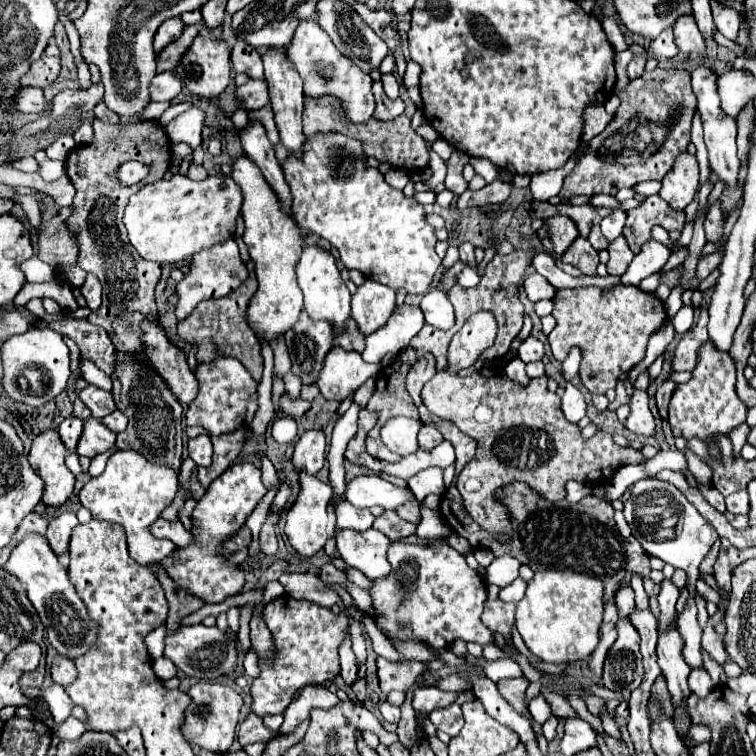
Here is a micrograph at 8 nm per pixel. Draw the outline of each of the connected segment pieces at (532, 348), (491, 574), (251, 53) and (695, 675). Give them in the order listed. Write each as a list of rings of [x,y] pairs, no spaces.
[[[528,336],[520,348],[518,348],[518,356],[524,360],[524,362],[534,362],[534,360],[540,360],[544,356],[544,344],[534,338],[534,336]]]
[[[512,556],[494,558],[494,562],[488,566],[488,582],[504,588],[518,578],[518,568],[520,568],[520,562]]]
[[[238,40],[234,46],[232,46],[232,52],[230,52],[230,60],[232,60],[232,66],[236,72],[246,72],[250,78],[258,78],[262,80],[264,78],[264,72],[262,72],[262,60],[260,60],[260,52],[254,50],[254,46],[246,46],[246,42]]]
[[[692,668],[690,676],[688,676],[688,684],[690,684],[690,690],[700,698],[704,698],[714,688],[714,684],[704,668]]]

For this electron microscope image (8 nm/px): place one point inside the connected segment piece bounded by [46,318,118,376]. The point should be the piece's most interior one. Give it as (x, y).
(94, 343)

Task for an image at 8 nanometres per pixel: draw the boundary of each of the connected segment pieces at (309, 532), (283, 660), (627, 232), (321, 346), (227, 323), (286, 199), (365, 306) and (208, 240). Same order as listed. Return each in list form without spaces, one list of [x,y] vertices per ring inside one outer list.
[[[300,470],[300,492],[296,502],[290,506],[286,514],[286,536],[296,552],[304,556],[312,556],[318,550],[324,548],[328,540],[328,516],[326,516],[326,504],[332,496],[332,488],[318,480],[316,476],[306,474],[306,470]]]
[[[288,594],[264,608],[264,620],[276,640],[278,658],[272,664],[258,660],[262,674],[252,682],[252,712],[258,718],[282,714],[300,688],[306,684],[330,684],[340,674],[338,646],[348,626],[346,614],[334,614],[330,608],[296,600]]]
[[[648,196],[640,206],[628,210],[628,220],[624,226],[624,238],[628,240],[632,252],[640,252],[642,244],[652,238],[652,228],[662,226],[664,230],[682,230],[686,222],[684,210],[670,210],[660,196]]]
[[[302,312],[298,324],[284,334],[284,342],[292,360],[292,374],[296,374],[304,386],[316,384],[322,362],[334,346],[330,322],[314,322]]]
[[[248,278],[238,290],[232,294],[218,298],[218,300],[206,300],[200,302],[194,308],[194,314],[186,316],[184,320],[178,322],[178,336],[188,340],[188,342],[216,342],[220,352],[224,356],[232,356],[240,360],[246,369],[252,374],[254,380],[260,382],[260,376],[263,373],[263,358],[260,356],[260,342],[256,340],[254,332],[246,326],[246,308],[248,300],[256,292],[256,278]]]
[[[248,120],[248,124],[240,130],[240,144],[248,158],[256,162],[256,166],[262,170],[266,182],[272,186],[272,190],[278,194],[284,210],[290,214],[292,196],[288,190],[288,184],[284,180],[282,168],[274,156],[274,146],[266,136],[266,130],[260,120]]]
[[[366,280],[358,286],[358,292],[352,296],[350,316],[358,322],[362,334],[372,334],[386,324],[396,306],[396,294],[388,286]]]
[[[218,174],[202,182],[194,182],[186,176],[172,176],[170,180],[146,184],[130,196],[124,210],[124,226],[130,244],[144,260],[170,266],[180,264],[202,248],[232,238],[240,206],[242,192],[230,176]]]

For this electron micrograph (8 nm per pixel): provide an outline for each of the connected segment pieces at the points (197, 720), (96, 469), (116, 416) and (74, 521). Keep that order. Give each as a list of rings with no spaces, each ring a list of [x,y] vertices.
[[[198,682],[188,690],[188,694],[192,698],[192,704],[186,710],[186,722],[182,726],[184,738],[206,750],[224,754],[230,748],[230,744],[234,742],[238,714],[242,708],[242,696],[230,686],[212,684],[212,682]]]
[[[114,449],[109,450],[108,452],[96,455],[91,459],[91,463],[88,469],[88,473],[91,477],[97,477],[101,475],[106,467],[106,463],[110,455],[112,455]]]
[[[114,410],[110,416],[102,418],[102,422],[104,422],[104,426],[108,426],[116,434],[120,434],[122,430],[126,430],[126,416],[120,410]]]
[[[62,512],[58,514],[54,520],[50,520],[48,524],[48,532],[46,538],[52,546],[52,550],[62,556],[68,552],[68,542],[70,542],[70,534],[72,530],[78,526],[78,518],[74,512]]]

